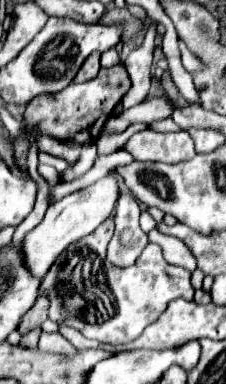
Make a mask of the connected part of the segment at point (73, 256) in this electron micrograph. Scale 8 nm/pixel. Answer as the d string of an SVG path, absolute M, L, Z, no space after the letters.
M112 217L107 218L95 232L89 236L77 240L63 252L55 264L49 268L47 276L41 280L39 294L49 300L49 320L57 324L69 324L77 330L83 332L87 338L95 338L105 344L127 344L143 334L143 330L155 322L167 304L175 298L193 298L193 288L191 288L191 272L185 268L173 266L163 260L161 248L157 244L147 244L143 254L137 258L133 266L127 268L117 268L107 260L107 244L109 244L115 230L115 223Z

